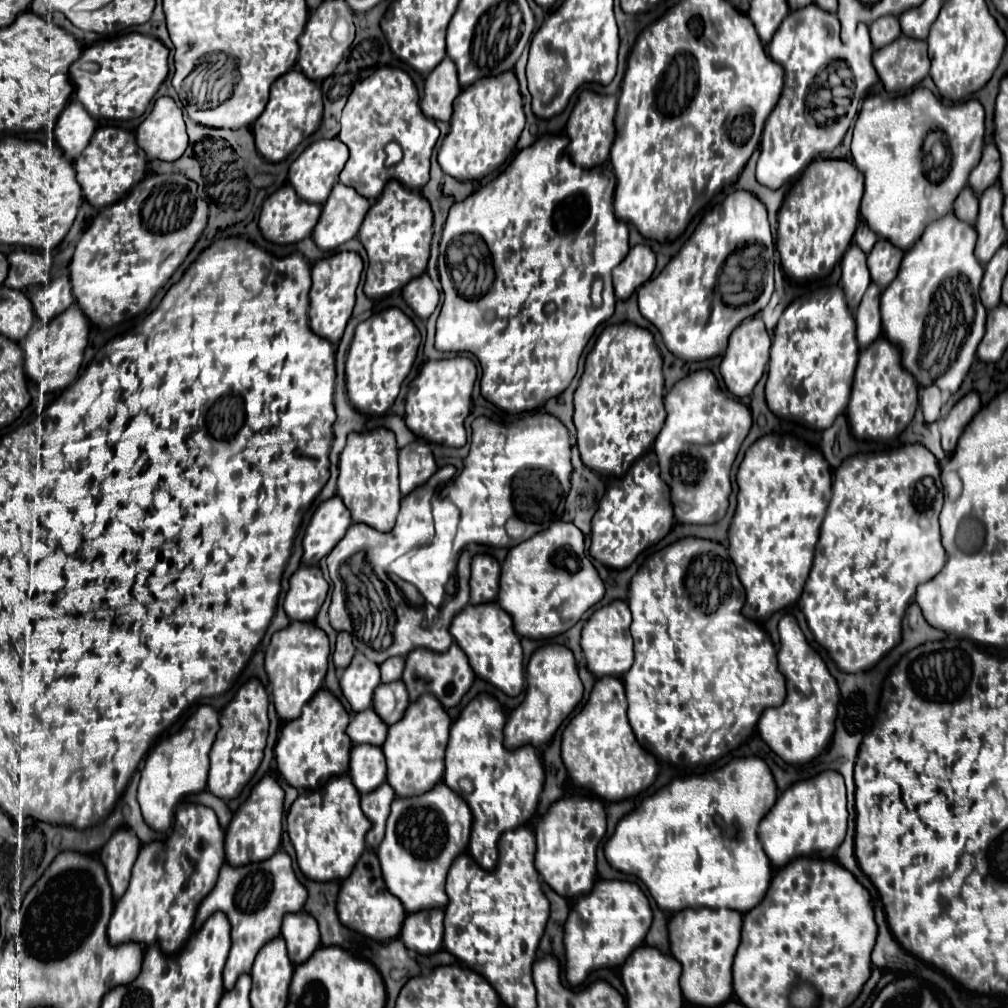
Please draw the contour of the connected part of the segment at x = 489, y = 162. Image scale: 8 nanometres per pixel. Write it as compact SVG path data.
M514 71L478 79L474 85L462 89L453 103L450 133L438 149L438 163L442 171L458 181L474 181L490 175L514 151L524 123L526 115Z

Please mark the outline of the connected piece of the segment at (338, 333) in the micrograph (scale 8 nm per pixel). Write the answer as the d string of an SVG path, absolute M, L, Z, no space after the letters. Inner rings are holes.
M340 251L326 259L320 259L312 267L312 289L310 289L310 329L328 339L330 343L338 343L346 329L346 323L352 315L356 303L356 287L360 283L362 273L362 259L358 253Z

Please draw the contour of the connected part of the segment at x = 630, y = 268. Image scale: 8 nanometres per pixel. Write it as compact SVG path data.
M636 245L626 259L612 271L614 291L618 299L628 299L644 281L648 281L656 267L656 255L648 245Z

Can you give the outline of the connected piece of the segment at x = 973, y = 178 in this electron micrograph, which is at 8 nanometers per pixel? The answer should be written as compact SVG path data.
M994 143L986 145L980 163L972 169L968 185L974 189L976 195L982 195L990 185L998 181L1000 175L1000 153Z

